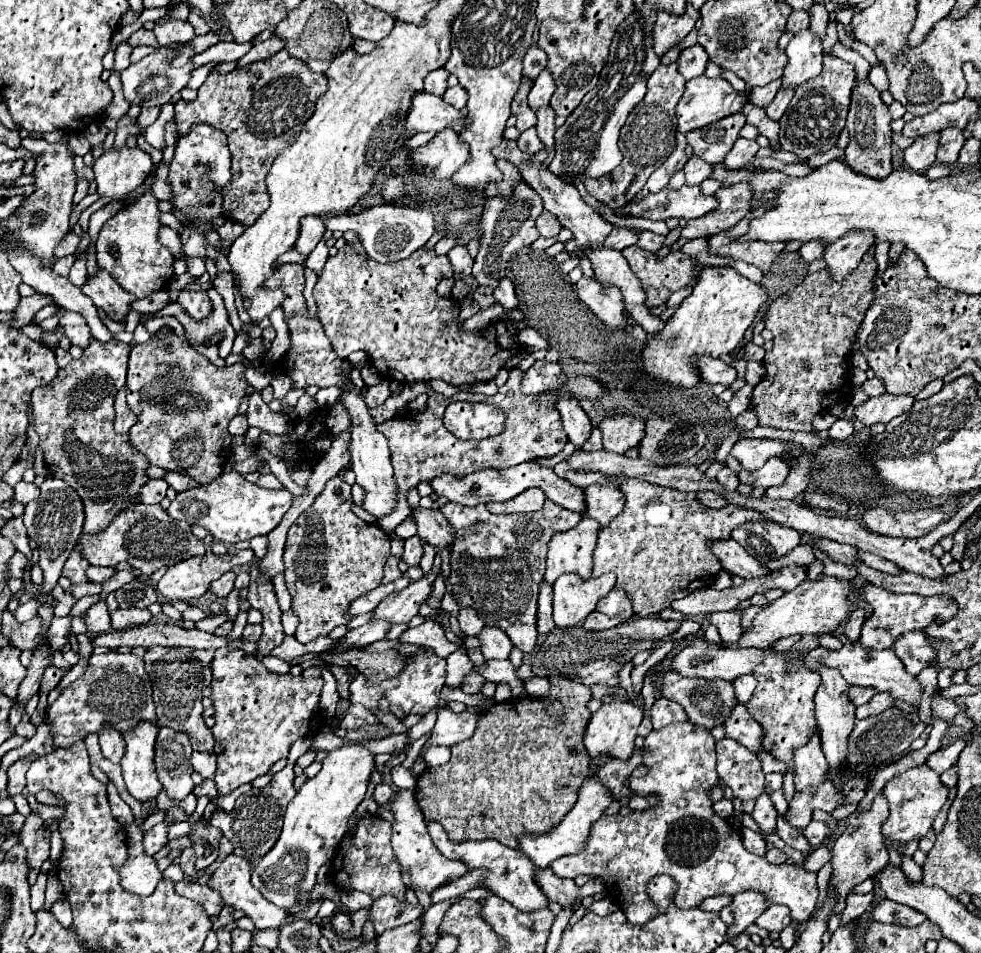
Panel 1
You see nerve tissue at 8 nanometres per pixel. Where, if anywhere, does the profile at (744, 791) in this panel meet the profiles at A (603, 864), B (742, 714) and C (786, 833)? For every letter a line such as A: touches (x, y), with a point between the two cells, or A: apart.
A: touches (716, 760)
B: touches (741, 744)
C: apart

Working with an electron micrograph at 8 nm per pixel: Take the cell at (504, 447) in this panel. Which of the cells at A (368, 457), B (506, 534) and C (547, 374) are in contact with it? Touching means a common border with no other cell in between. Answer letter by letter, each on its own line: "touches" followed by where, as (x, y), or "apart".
A: touches (392, 470)
B: apart
C: touches (531, 393)

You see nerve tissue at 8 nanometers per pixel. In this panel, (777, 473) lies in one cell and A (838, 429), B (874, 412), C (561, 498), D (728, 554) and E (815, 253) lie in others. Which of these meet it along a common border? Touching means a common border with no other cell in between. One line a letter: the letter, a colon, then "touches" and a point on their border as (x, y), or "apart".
A: apart
B: apart
C: apart
D: apart
E: apart

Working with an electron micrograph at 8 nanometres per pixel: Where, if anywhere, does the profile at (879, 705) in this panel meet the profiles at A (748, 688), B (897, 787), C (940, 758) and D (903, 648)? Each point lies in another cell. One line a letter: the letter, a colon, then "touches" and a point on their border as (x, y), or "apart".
A: apart
B: apart
C: apart
D: apart

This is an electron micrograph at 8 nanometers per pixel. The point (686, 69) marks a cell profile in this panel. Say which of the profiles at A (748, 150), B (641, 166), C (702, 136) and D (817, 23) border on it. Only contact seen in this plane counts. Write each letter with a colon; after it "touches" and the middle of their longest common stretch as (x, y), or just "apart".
A: apart
B: touches (680, 72)
C: apart
D: apart

